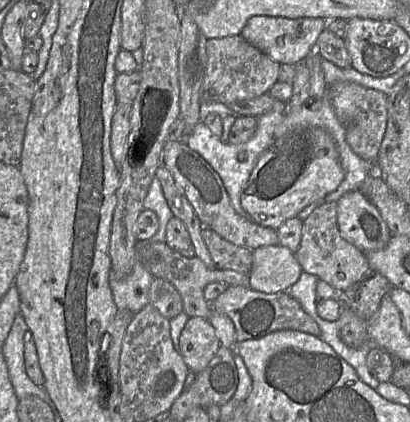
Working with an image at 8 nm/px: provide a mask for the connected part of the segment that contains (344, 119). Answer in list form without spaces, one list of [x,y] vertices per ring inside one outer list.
[[[338,82],[327,86],[335,115],[345,130],[346,142],[360,158],[375,162],[387,123],[387,95],[351,82]]]

